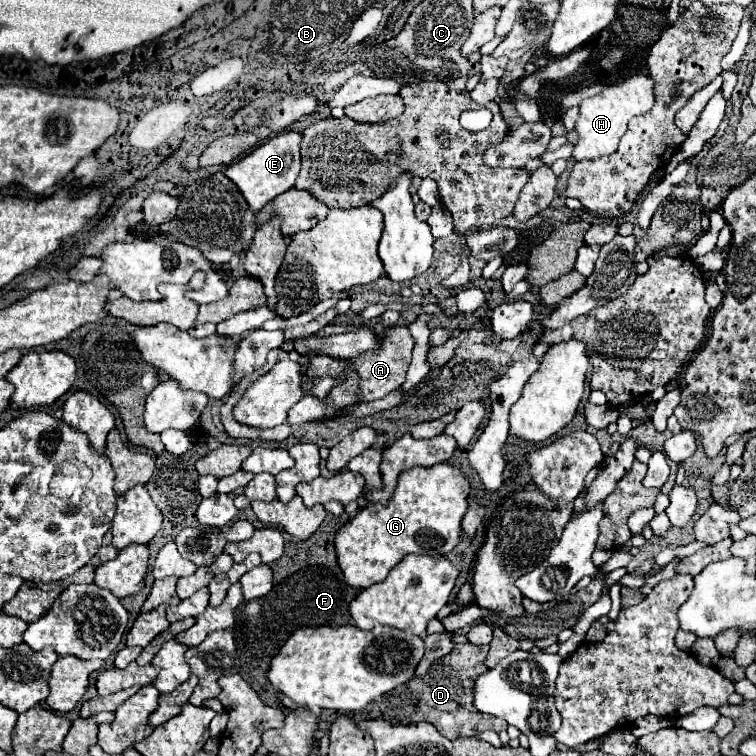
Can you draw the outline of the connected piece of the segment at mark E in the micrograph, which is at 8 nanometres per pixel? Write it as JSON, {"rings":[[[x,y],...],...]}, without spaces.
{"rings":[[[294,131],[274,135],[264,145],[256,147],[250,155],[232,163],[224,171],[224,175],[228,175],[228,179],[240,189],[240,193],[248,201],[248,207],[254,213],[258,209],[262,209],[268,201],[278,197],[280,193],[292,189],[292,185],[298,177],[298,171],[300,171],[300,139],[302,139],[300,133],[294,133]]]}

